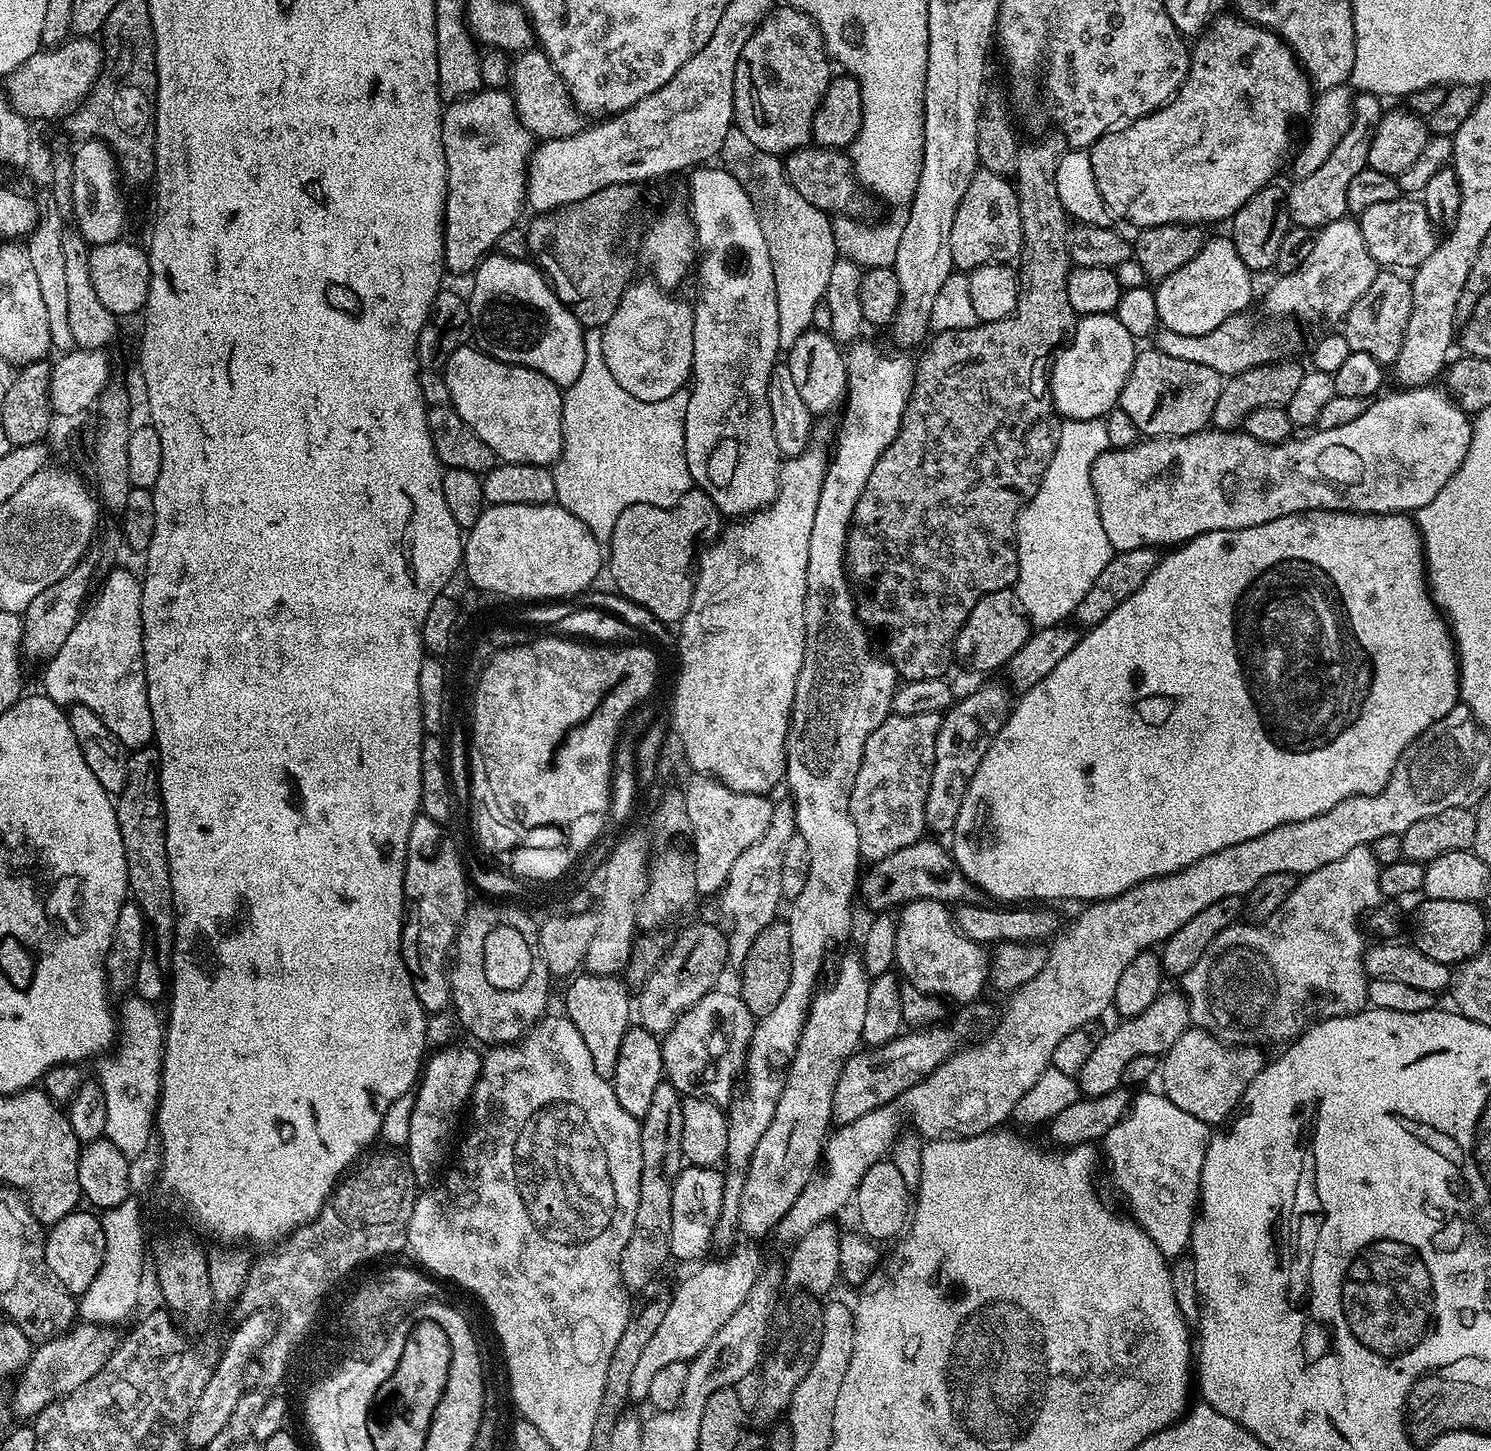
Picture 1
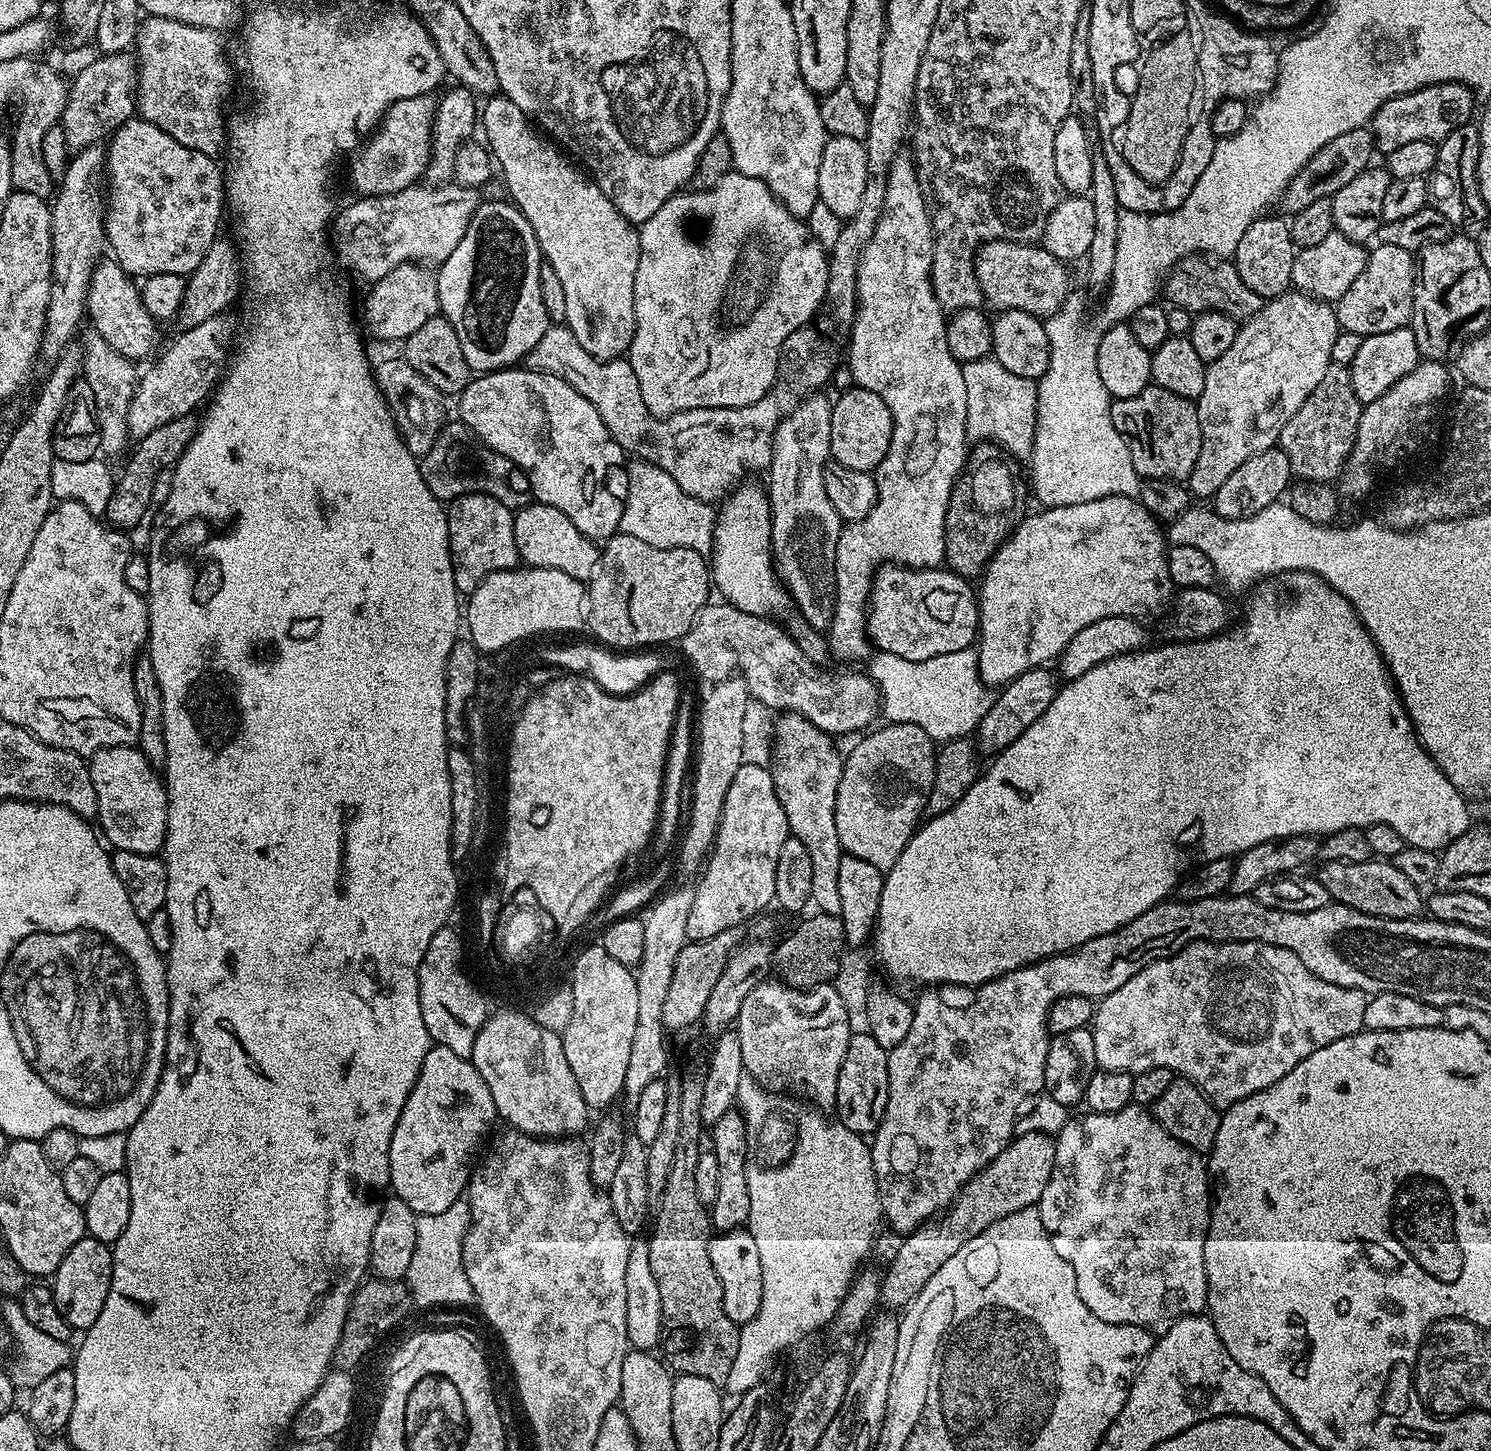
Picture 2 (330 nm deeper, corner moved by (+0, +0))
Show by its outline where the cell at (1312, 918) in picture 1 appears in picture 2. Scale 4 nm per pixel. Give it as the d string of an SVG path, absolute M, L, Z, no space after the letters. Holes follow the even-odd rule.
M1195 940L1193 944L1188 944L1181 952L1175 952L1172 956L1167 956L1164 960L1155 960L1152 964L1147 964L1142 970L1138 970L1138 974L1134 974L1134 978L1130 978L1130 982L1118 986L1118 990L1114 990L1110 995L1103 997L1095 1005L1094 1015L1091 1022L1091 1030L1094 1034L1094 1058L1096 1059L1097 1069L1105 1072L1127 1072L1135 1074L1137 1072L1145 1072L1151 1068L1165 1068L1170 1070L1177 1077L1183 1078L1196 1085L1213 1104L1217 1106L1227 1106L1236 1104L1242 1098L1246 1098L1255 1092L1266 1090L1270 1086L1274 1086L1274 1082L1278 1082L1278 1078L1286 1078L1286 1074L1290 1074L1290 1070L1294 1070L1294 1066L1298 1066L1298 1062L1302 1062L1302 1058L1310 1058L1310 1054L1314 1054L1314 1050L1322 1050L1322 1046L1330 1046L1330 1042L1338 1042L1338 1038L1346 1038L1352 1036L1355 1032L1361 1031L1364 1028L1364 1019L1366 1018L1366 1006L1368 1005L1370 996L1369 993L1362 990L1354 990L1353 988L1343 988L1337 984L1326 982L1322 978L1318 978L1314 974L1310 974L1310 970L1306 970L1306 966L1302 966L1302 958L1298 958L1298 954L1294 954L1290 950L1286 950L1282 946L1274 946L1266 942L1248 942L1246 940Z

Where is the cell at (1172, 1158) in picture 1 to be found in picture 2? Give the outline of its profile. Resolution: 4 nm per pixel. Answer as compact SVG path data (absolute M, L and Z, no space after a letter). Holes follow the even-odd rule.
M1129 1106L1114 1114L1088 1112L1083 1115L1077 1120L1069 1119L1055 1137L1054 1170L1050 1174L1050 1182L1046 1182L1046 1190L1042 1190L1042 1198L1038 1205L1042 1226L1050 1238L1050 1246L1054 1246L1054 1250L1058 1250L1058 1255L1070 1262L1070 1270L1074 1270L1074 1278L1078 1282L1078 1298L1086 1302L1094 1318L1102 1318L1102 1322L1111 1324L1133 1324L1139 1328L1147 1328L1153 1334L1163 1333L1164 1329L1180 1317L1203 1313L1208 1302L1204 1247L1208 1237L1208 1223L1212 1220L1212 1209L1210 1173L1206 1167L1205 1157L1171 1136L1147 1107Z

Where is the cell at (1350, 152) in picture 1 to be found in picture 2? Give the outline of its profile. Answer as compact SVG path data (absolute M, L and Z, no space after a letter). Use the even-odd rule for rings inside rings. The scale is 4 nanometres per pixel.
M1431 84L1410 94L1390 98L1390 102L1379 108L1370 121L1377 149L1387 154L1398 150L1398 146L1406 146L1410 142L1445 140L1452 133L1452 129L1473 119L1472 100L1474 101L1474 93L1464 84Z

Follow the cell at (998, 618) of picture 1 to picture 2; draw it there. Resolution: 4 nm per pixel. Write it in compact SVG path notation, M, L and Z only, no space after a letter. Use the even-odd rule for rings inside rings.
M884 565L873 576L872 595L868 597L869 640L879 651L898 654L910 662L973 647L980 631L980 606L973 585L968 584L965 577L943 567Z

